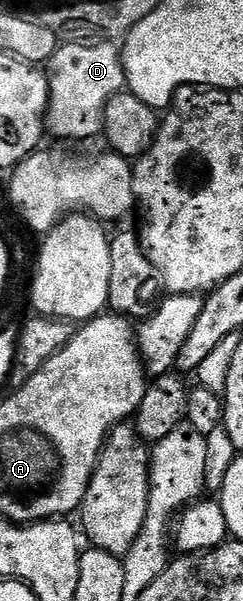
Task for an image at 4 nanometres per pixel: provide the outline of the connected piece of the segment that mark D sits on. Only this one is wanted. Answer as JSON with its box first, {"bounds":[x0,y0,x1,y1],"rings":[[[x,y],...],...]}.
{"bounds":[44,41,126,139],"rings":[[[66,41],[61,45],[62,47],[55,46],[52,54],[48,60],[48,68],[45,72],[46,77],[46,89],[48,92],[48,102],[46,105],[46,113],[44,116],[44,122],[46,124],[47,132],[52,136],[55,135],[58,139],[94,139],[99,138],[102,135],[102,122],[104,121],[104,109],[108,105],[108,101],[112,101],[114,95],[120,94],[126,87],[126,70],[122,67],[122,52],[113,42],[110,41]]]}

